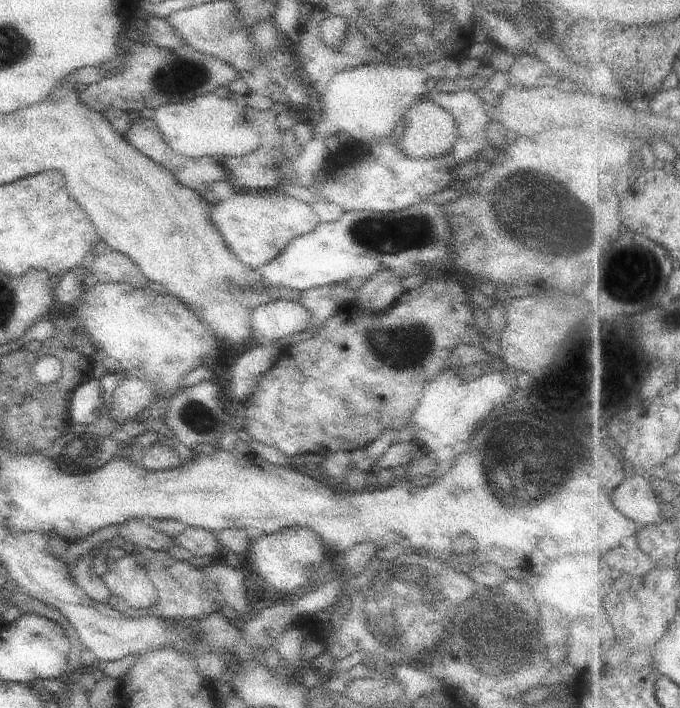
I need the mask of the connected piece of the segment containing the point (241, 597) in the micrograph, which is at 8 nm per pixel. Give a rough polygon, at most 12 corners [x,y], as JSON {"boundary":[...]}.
{"boundary":[[216,560],[202,569],[237,612],[248,612],[244,574]]}

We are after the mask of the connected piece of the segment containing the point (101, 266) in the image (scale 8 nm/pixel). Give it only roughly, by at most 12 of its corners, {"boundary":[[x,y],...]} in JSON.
{"boundary":[[124,253],[98,255],[90,268],[98,283],[144,289],[143,270]]}

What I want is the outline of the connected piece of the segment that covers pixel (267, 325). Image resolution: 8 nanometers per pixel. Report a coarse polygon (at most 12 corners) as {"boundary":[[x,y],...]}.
{"boundary":[[300,301],[272,302],[252,314],[260,342],[311,328]]}

